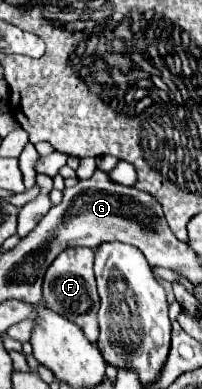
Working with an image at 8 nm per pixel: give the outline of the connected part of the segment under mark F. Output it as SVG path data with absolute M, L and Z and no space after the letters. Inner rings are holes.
M69 247L63 253L59 253L59 257L51 263L49 271L45 273L43 297L53 311L57 311L59 315L77 323L85 331L85 337L91 343L97 343L97 337L99 337L99 323L97 323L99 295L97 295L97 283L95 283L95 275L93 275L93 249Z

